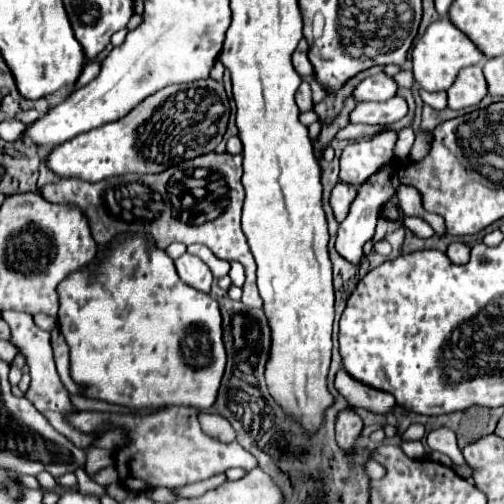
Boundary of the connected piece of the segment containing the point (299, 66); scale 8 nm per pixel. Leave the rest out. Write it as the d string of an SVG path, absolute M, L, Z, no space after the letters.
M301 40L299 46L297 46L297 50L293 52L293 66L295 66L295 72L297 72L301 78L313 74L313 66L311 66L311 62L309 62L309 58L307 58L307 48L309 48L307 42Z

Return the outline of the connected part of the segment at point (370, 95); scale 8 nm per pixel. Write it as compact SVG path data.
M375 74L371 78L365 78L353 92L353 96L363 100L389 100L397 94L397 82L387 74Z

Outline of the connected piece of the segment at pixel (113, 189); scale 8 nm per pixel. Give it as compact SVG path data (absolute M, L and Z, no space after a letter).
M209 152L203 154L199 158L181 162L179 166L171 166L169 170L165 170L163 174L125 174L119 178L107 178L103 182L85 182L81 178L61 178L55 184L45 184L39 188L39 194L49 200L49 202L75 202L79 204L79 208L85 212L85 216L89 218L91 230L93 230L93 238L99 246L107 246L115 236L119 234L147 234L155 240L155 246L159 250L165 250L169 244L173 242L183 242L183 244L205 244L213 250L215 256L223 258L223 260L237 260L245 266L245 286L243 286L243 298L241 302L245 306L251 308L261 308L263 300L259 298L257 292L257 284L255 284L255 260L253 254L247 246L247 238L241 230L241 206L243 206L243 186L241 186L241 156L237 154L217 154L217 152Z

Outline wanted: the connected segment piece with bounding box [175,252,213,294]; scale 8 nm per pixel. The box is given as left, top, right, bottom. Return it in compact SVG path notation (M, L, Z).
M185 252L185 254L175 262L175 266L177 266L179 278L181 278L185 284L189 284L189 286L193 286L193 288L197 288L197 290L209 294L213 276L211 276L211 270L207 270L207 266L205 266L203 262L199 262L199 258L195 258L195 256L191 256L191 254Z

